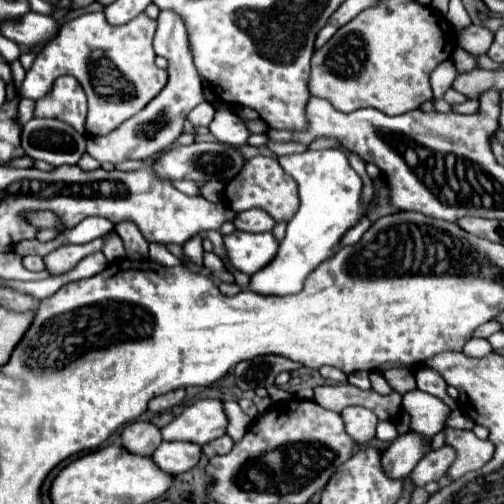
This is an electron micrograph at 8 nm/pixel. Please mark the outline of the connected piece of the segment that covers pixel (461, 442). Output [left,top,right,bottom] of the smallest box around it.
[447,428,495,480]

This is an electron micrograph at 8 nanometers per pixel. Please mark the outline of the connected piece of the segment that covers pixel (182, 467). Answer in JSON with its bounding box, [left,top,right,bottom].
[153,442,201,474]

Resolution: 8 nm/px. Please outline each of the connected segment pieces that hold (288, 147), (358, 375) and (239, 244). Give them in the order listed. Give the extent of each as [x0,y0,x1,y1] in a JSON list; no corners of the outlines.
[[267,142,307,156],[349,372,371,390],[223,230,279,276]]

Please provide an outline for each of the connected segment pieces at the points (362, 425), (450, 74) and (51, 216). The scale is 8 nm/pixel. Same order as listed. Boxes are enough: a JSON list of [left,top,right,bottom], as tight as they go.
[[341,406,379,444],[431,60,457,98],[23,210,61,230]]

